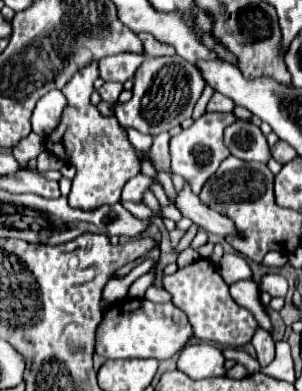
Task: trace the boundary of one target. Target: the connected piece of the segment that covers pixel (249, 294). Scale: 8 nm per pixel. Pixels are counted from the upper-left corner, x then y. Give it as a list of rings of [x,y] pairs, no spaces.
[[[240,280],[229,286],[231,297],[238,305],[249,309],[258,321],[259,326],[269,333],[272,324],[259,299],[259,289],[253,280]]]

